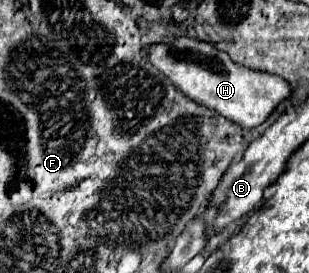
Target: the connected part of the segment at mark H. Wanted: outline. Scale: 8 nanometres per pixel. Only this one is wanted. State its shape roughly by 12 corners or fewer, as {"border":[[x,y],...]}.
{"border":[[163,37],[147,57],[183,95],[243,129],[291,97],[283,77],[213,43]]}

